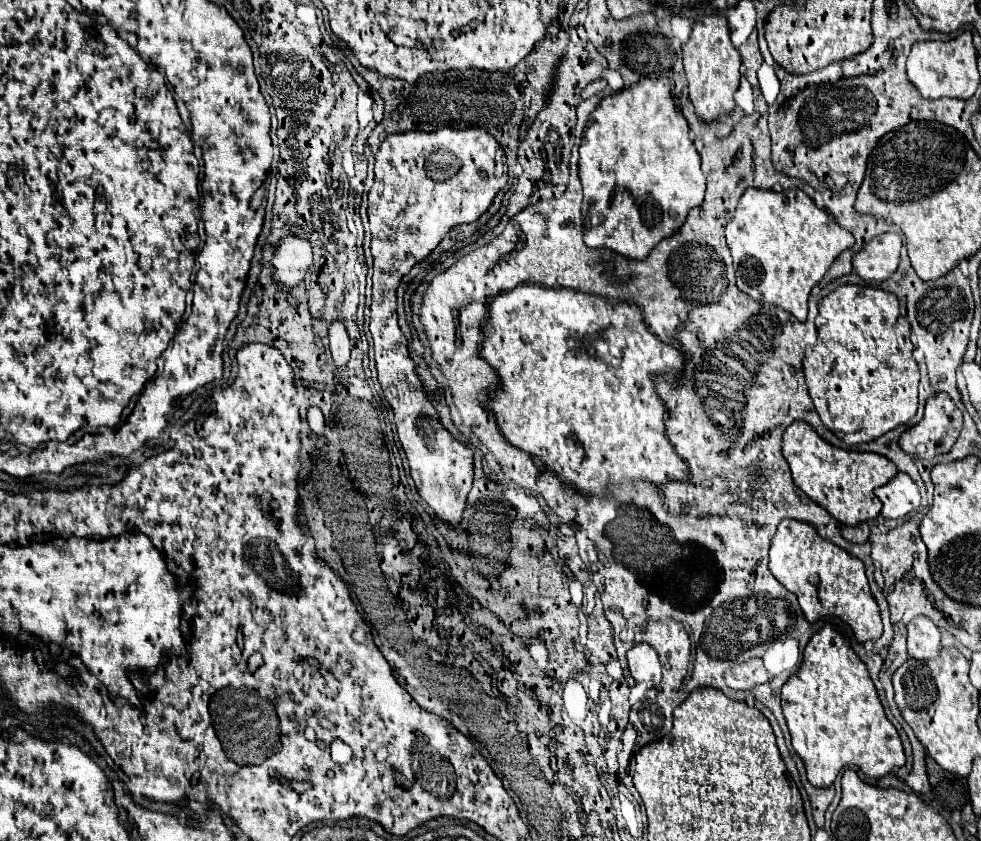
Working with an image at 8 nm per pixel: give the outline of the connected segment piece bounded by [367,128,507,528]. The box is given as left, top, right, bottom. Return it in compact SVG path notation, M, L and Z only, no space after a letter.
M441 128L435 132L409 131L391 134L383 140L375 154L375 184L369 192L369 226L371 226L371 254L373 254L373 304L371 304L371 336L375 344L375 362L379 372L381 390L395 412L397 436L407 454L411 466L411 478L419 490L419 496L429 504L437 518L459 526L467 494L473 482L473 452L459 444L439 422L439 414L429 404L423 384L415 374L415 364L407 354L407 338L397 324L397 300L395 292L401 276L405 276L417 262L429 256L429 252L443 240L443 236L461 222L475 222L493 202L495 194L507 182L505 154L499 142L483 128Z

